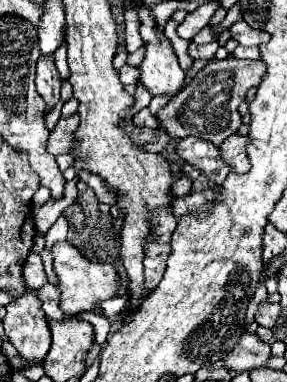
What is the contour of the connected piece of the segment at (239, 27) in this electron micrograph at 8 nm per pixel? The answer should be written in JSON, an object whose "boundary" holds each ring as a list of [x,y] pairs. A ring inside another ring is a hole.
{"boundary":[[[236,21],[230,27],[230,35],[240,45],[262,45],[264,41],[268,41],[268,33],[262,33],[260,29],[252,29],[246,21]]]}

